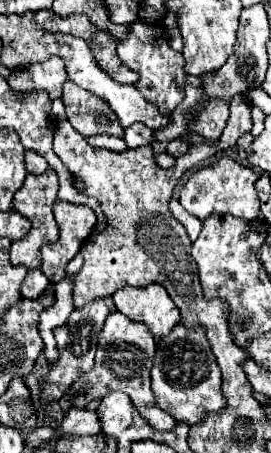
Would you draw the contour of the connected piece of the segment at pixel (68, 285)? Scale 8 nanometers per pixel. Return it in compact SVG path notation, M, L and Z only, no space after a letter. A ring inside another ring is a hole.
M78 252L78 256L74 256L74 260L70 260L70 264L66 266L66 276L54 286L56 290L56 302L54 306L46 308L42 314L40 314L40 336L44 340L44 346L46 346L46 358L48 362L54 362L58 358L58 350L56 350L56 340L54 340L54 334L52 330L56 326L62 326L66 324L70 312L74 310L74 302L72 302L72 282L74 282L74 276L76 272L82 268L84 264L84 258L82 254Z

